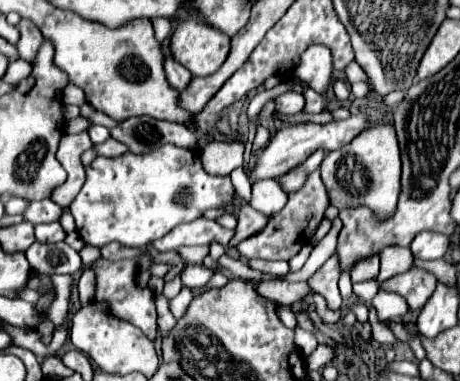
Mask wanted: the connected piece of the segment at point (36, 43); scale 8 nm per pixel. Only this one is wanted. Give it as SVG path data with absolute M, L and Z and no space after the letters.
M20 19L18 29L20 29L20 39L16 43L18 55L20 55L20 59L30 61L30 59L34 59L34 55L36 55L36 51L38 51L44 37L30 19Z

